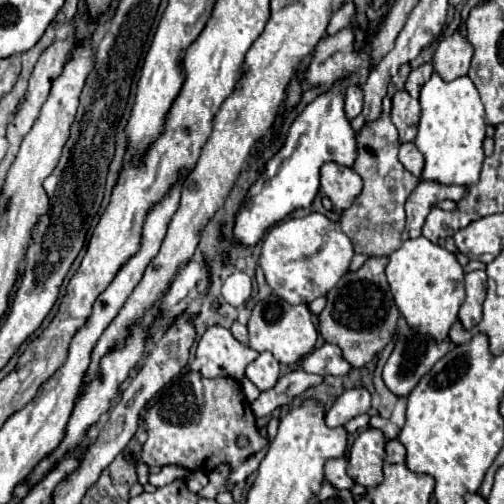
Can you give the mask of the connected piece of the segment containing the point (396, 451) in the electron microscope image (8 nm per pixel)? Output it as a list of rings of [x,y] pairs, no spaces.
[[[389,440],[387,446],[385,446],[385,460],[389,464],[403,464],[405,462],[405,446],[399,442],[399,440]]]

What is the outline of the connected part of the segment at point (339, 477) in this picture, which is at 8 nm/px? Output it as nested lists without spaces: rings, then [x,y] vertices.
[[[331,458],[325,464],[325,480],[331,482],[335,488],[353,488],[353,480],[345,474],[347,468],[347,458]]]

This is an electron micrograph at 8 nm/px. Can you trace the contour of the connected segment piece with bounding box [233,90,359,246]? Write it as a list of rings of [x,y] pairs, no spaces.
[[[331,90],[317,96],[291,124],[289,134],[281,150],[267,162],[265,172],[249,188],[247,200],[235,218],[235,238],[241,244],[253,246],[263,236],[267,228],[287,218],[293,210],[305,208],[313,202],[319,190],[319,170],[325,162],[333,160],[343,166],[353,166],[357,160],[357,134],[353,132],[345,110],[343,98],[335,96]]]

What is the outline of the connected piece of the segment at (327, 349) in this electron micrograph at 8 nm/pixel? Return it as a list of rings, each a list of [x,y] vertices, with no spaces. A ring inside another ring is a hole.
[[[323,344],[321,348],[313,350],[307,358],[303,358],[301,368],[305,372],[313,374],[333,374],[333,376],[345,376],[351,370],[351,364],[343,358],[343,352],[335,344]]]

